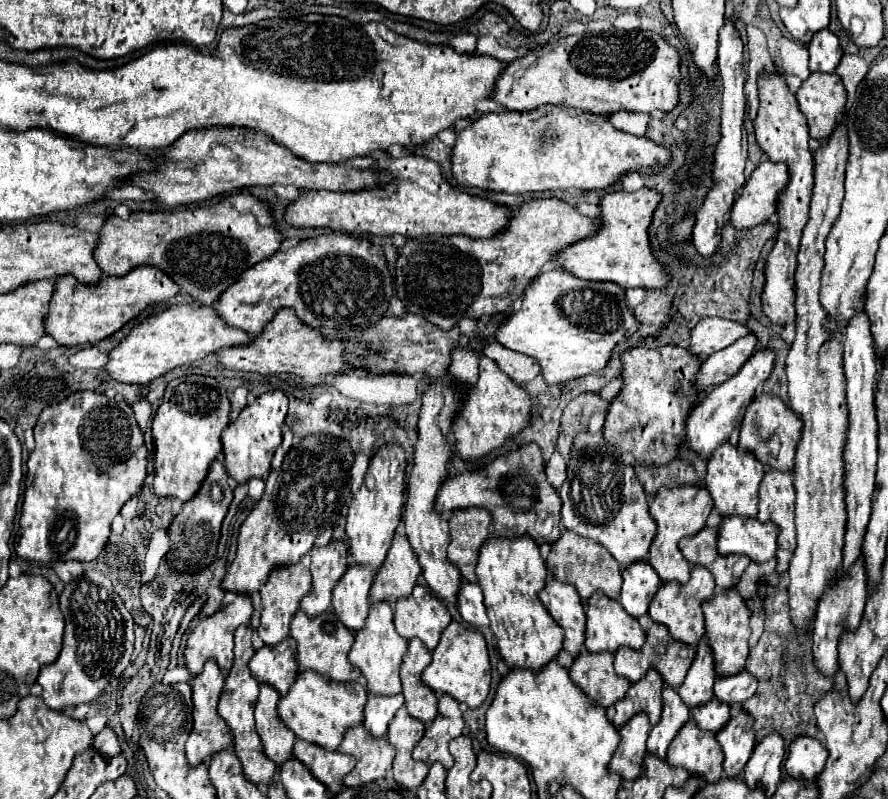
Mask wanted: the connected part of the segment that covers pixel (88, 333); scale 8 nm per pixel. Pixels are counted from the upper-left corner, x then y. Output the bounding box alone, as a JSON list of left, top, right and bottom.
[44,265,180,347]

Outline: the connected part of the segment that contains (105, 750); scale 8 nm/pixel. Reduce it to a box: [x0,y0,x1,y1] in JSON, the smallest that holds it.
[94,729,120,757]

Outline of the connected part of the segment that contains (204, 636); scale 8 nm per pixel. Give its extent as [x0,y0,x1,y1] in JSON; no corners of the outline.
[186,595,254,675]

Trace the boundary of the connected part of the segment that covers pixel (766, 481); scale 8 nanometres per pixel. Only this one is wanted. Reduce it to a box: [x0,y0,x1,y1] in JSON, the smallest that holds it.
[758,471,796,573]

